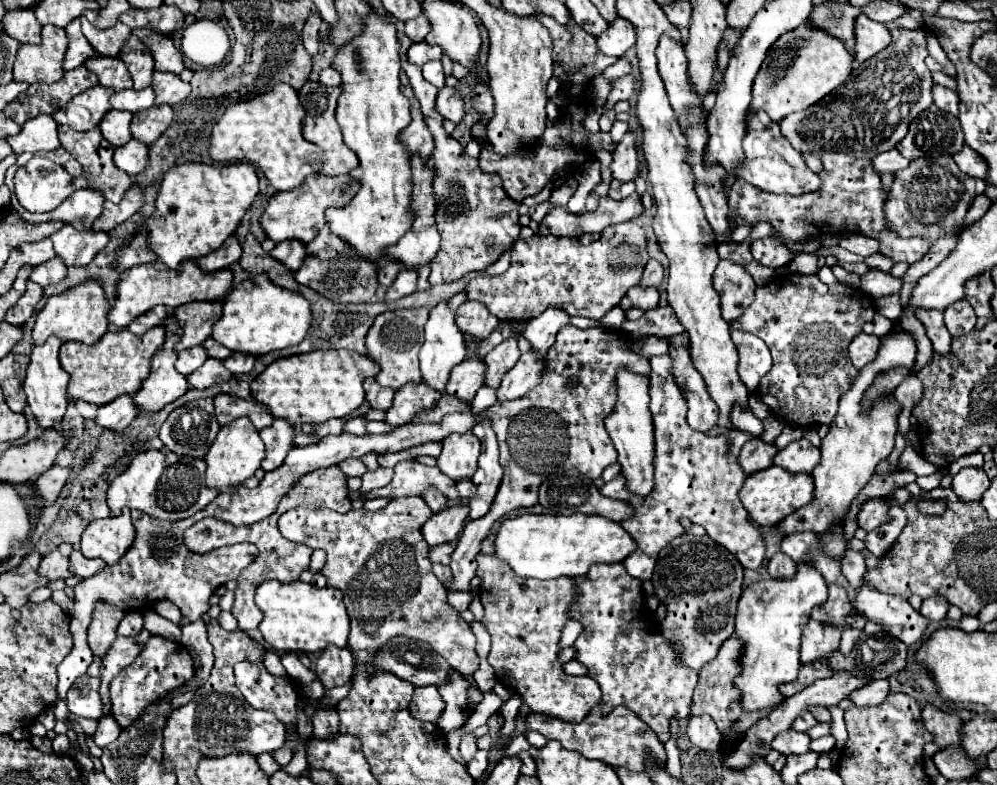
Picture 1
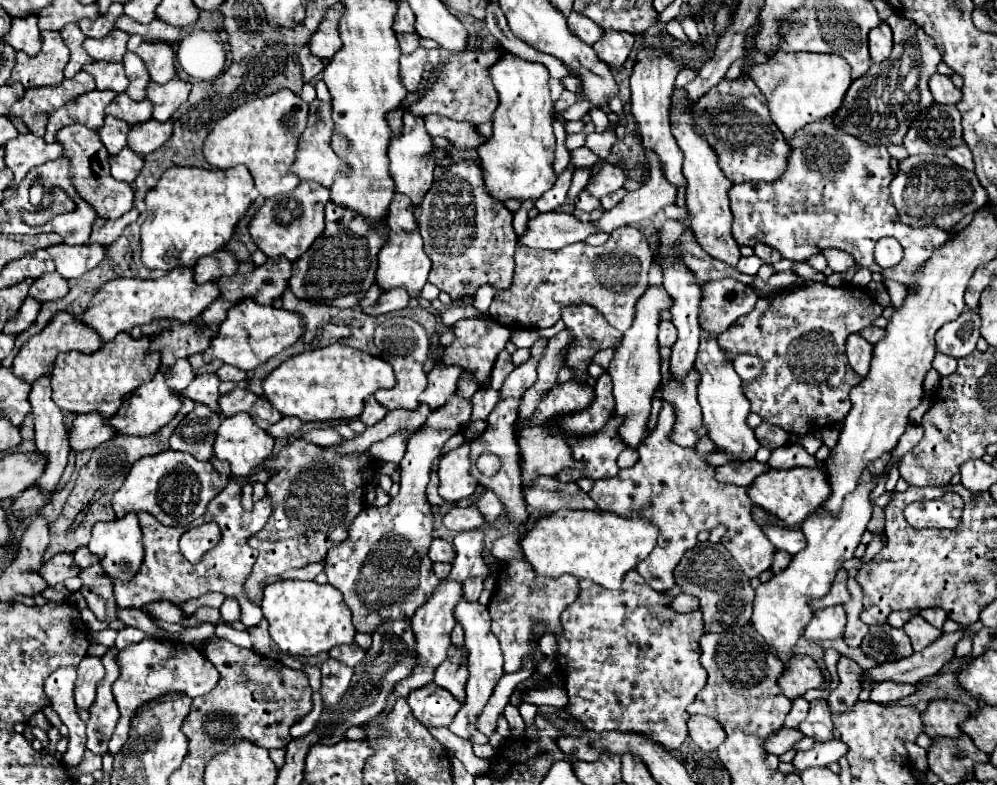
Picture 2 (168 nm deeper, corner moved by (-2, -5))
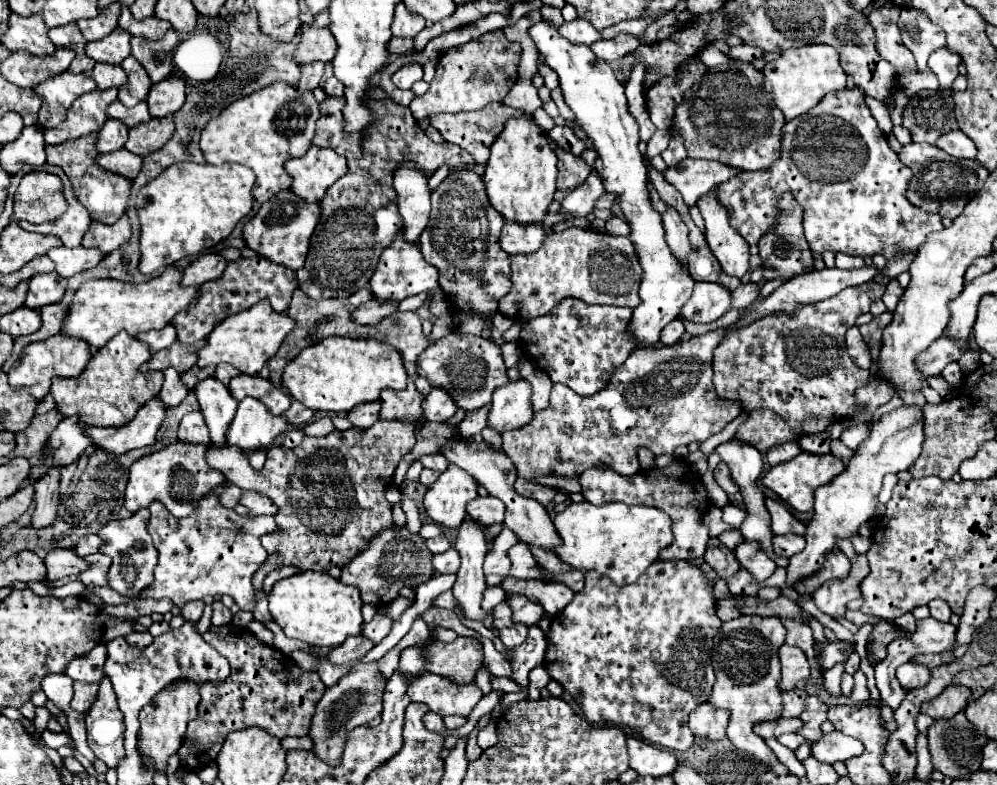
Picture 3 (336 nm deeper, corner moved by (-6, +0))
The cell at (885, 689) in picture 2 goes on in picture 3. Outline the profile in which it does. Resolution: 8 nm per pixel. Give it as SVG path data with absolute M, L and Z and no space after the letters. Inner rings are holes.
M908 661L908 663L898 667L896 677L898 677L902 687L906 687L906 689L918 689L918 687L924 687L928 683L930 669L924 667L924 665L918 665L914 661Z

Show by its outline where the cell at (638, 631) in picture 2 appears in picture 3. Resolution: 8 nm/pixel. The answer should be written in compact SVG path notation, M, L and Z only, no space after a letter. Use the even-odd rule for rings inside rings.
M656 561L648 571L632 585L616 587L608 577L602 577L598 571L586 571L586 585L580 593L574 595L574 601L564 607L558 615L552 617L550 623L550 633L546 635L548 645L546 645L546 655L544 655L544 669L548 671L550 679L558 681L564 691L572 693L576 703L582 707L584 717L590 723L610 723L610 725L626 725L640 733L646 741L666 747L666 749L676 749L676 751L688 751L694 745L694 735L688 729L688 715L704 701L708 701L712 685L714 685L714 669L710 663L710 653L712 653L712 639L718 635L722 621L716 615L716 599L712 597L714 583L710 583L704 573L700 571L698 565L692 565L688 561Z

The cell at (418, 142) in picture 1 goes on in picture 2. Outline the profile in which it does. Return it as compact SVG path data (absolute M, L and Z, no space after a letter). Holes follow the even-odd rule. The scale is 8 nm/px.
M404 102L402 110L402 134L392 138L390 148L388 148L388 158L390 158L390 172L396 184L396 190L410 196L412 204L420 204L420 200L424 198L424 194L430 190L432 186L432 176L434 176L434 166L436 166L436 158L432 156L434 144L432 138L428 136L426 128L424 128L424 120L420 116L412 116L412 112L408 112L410 104Z

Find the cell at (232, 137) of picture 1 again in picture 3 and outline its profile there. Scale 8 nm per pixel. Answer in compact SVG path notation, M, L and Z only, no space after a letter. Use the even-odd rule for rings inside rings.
M276 83L276 85L270 85L256 93L250 93L246 97L240 97L238 101L230 103L216 119L210 119L202 131L200 149L204 151L204 159L210 165L222 165L224 161L234 161L234 163L250 167L256 173L256 183L254 183L252 195L258 203L264 203L270 197L274 197L276 193L280 193L292 185L290 175L284 171L284 161L306 155L308 147L312 145L314 125L318 119L320 119L320 107L312 93L308 93L308 91L298 93L294 87L288 87L286 83Z

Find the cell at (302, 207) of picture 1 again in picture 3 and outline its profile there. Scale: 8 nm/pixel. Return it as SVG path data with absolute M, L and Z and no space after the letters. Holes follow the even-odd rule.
M280 191L270 201L262 203L258 213L244 225L246 247L250 247L252 251L256 251L258 255L266 257L276 265L284 265L288 269L298 271L308 255L310 237L314 233L318 217L320 217L318 203L306 203L292 195L290 191Z

